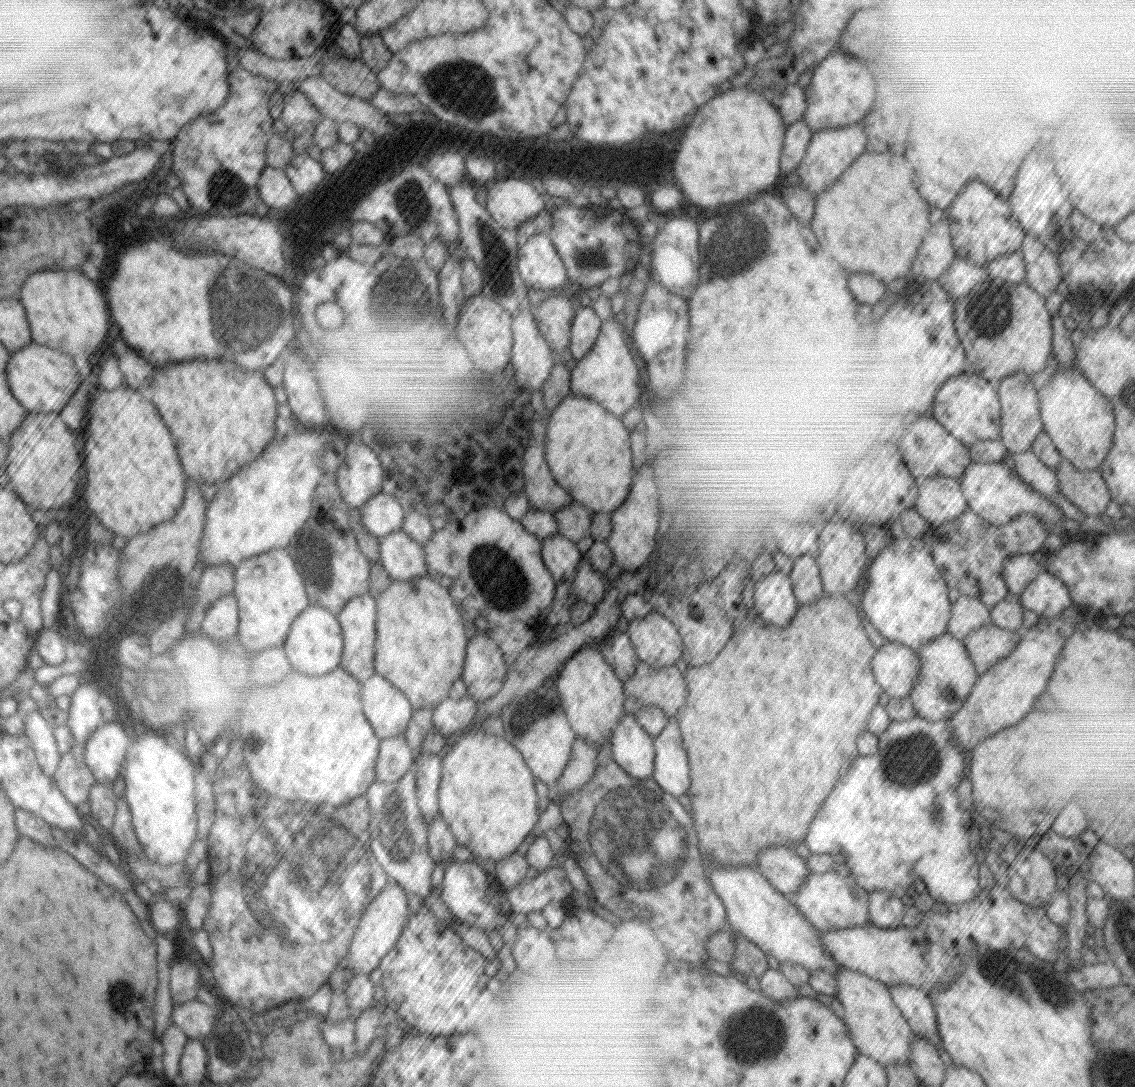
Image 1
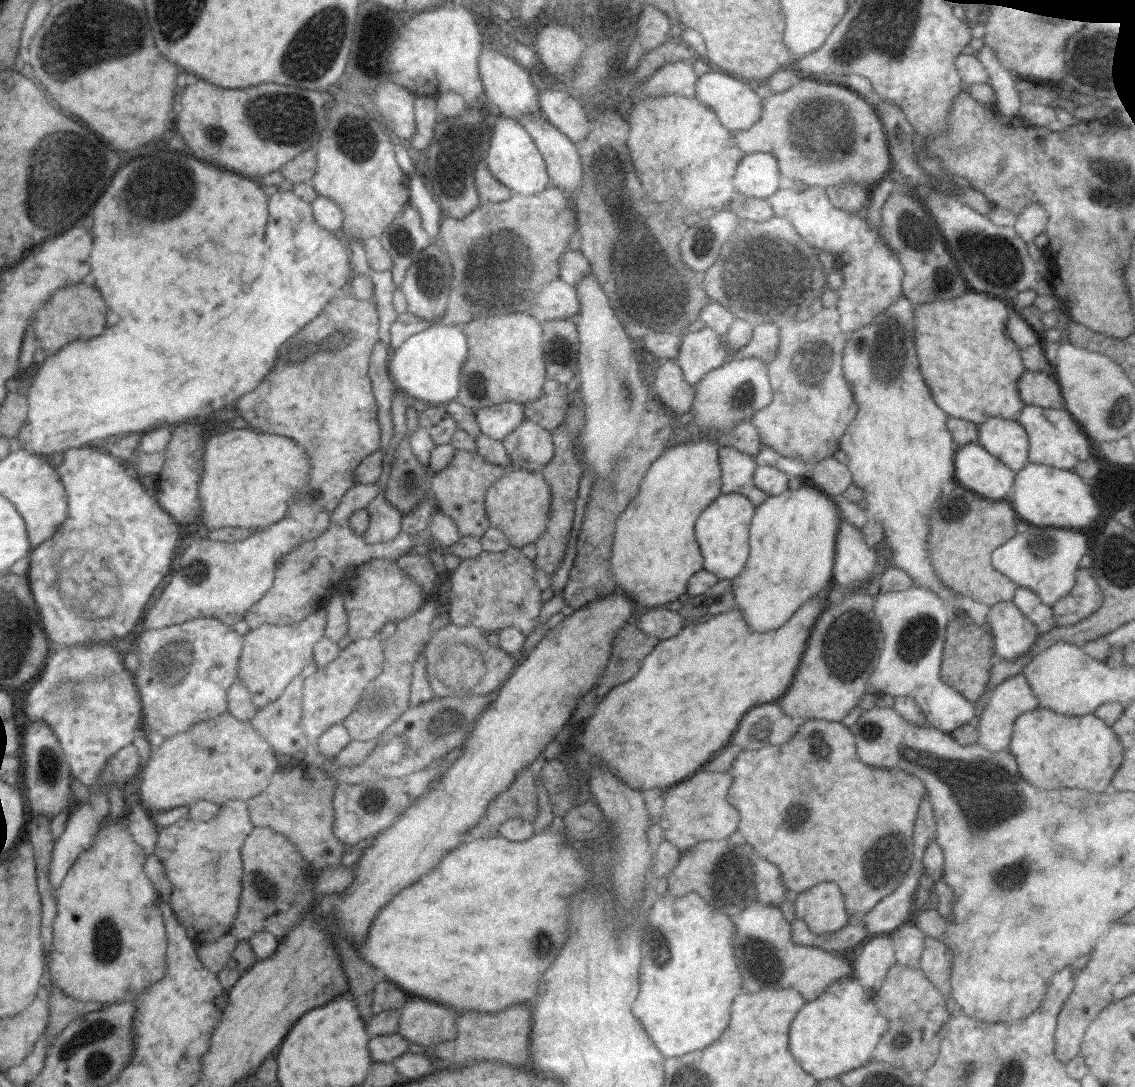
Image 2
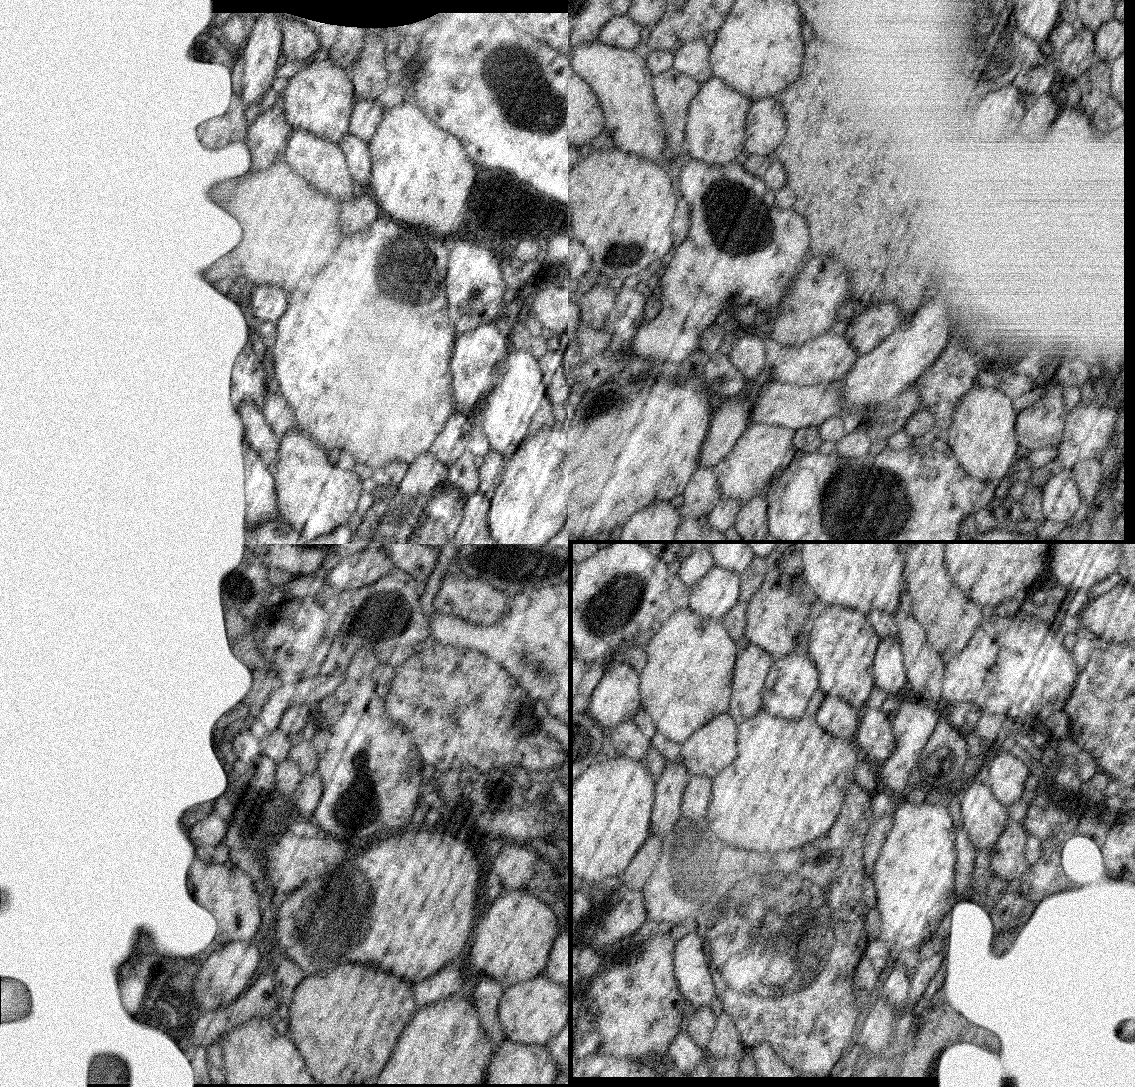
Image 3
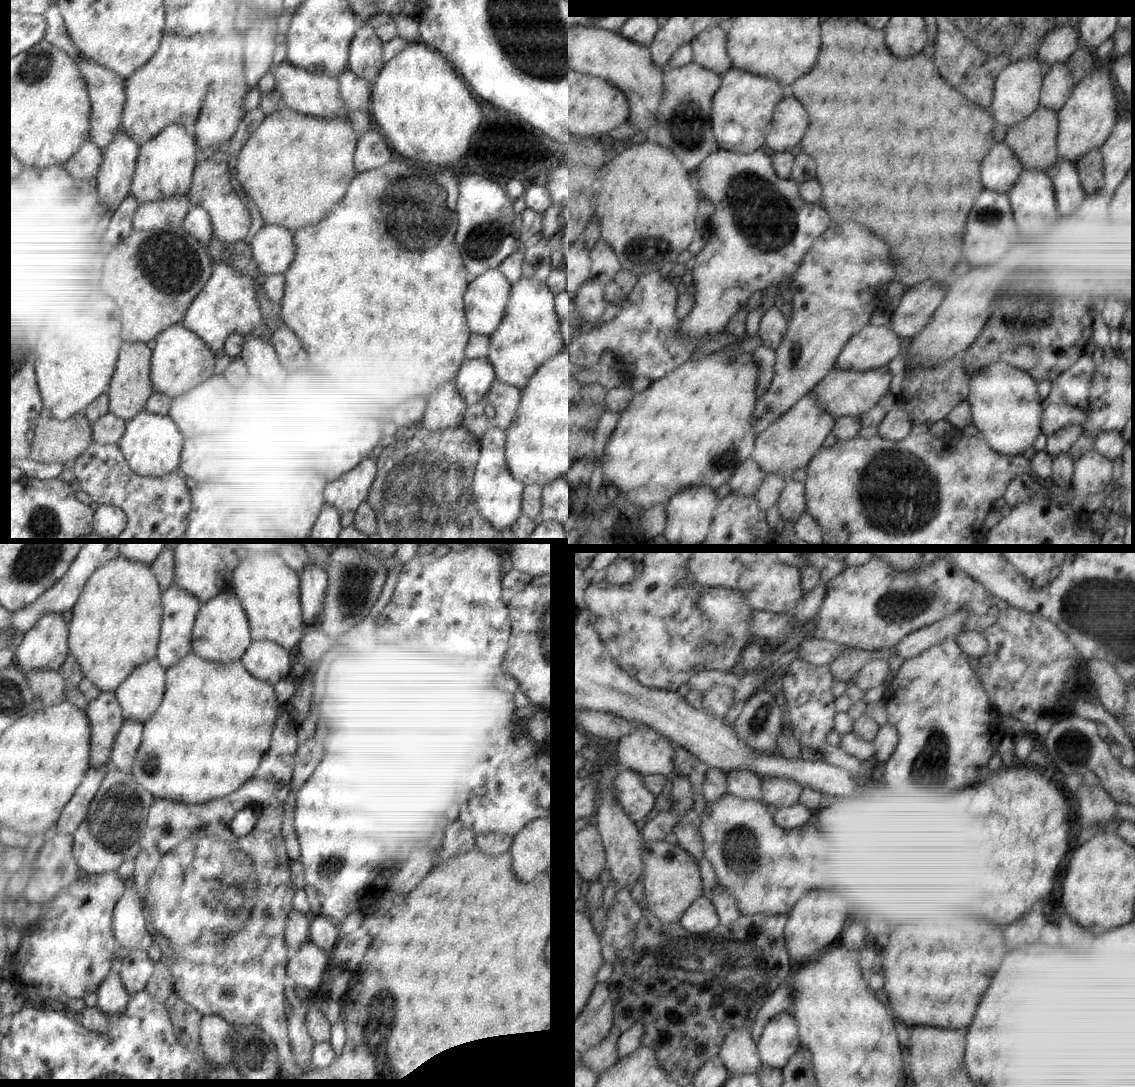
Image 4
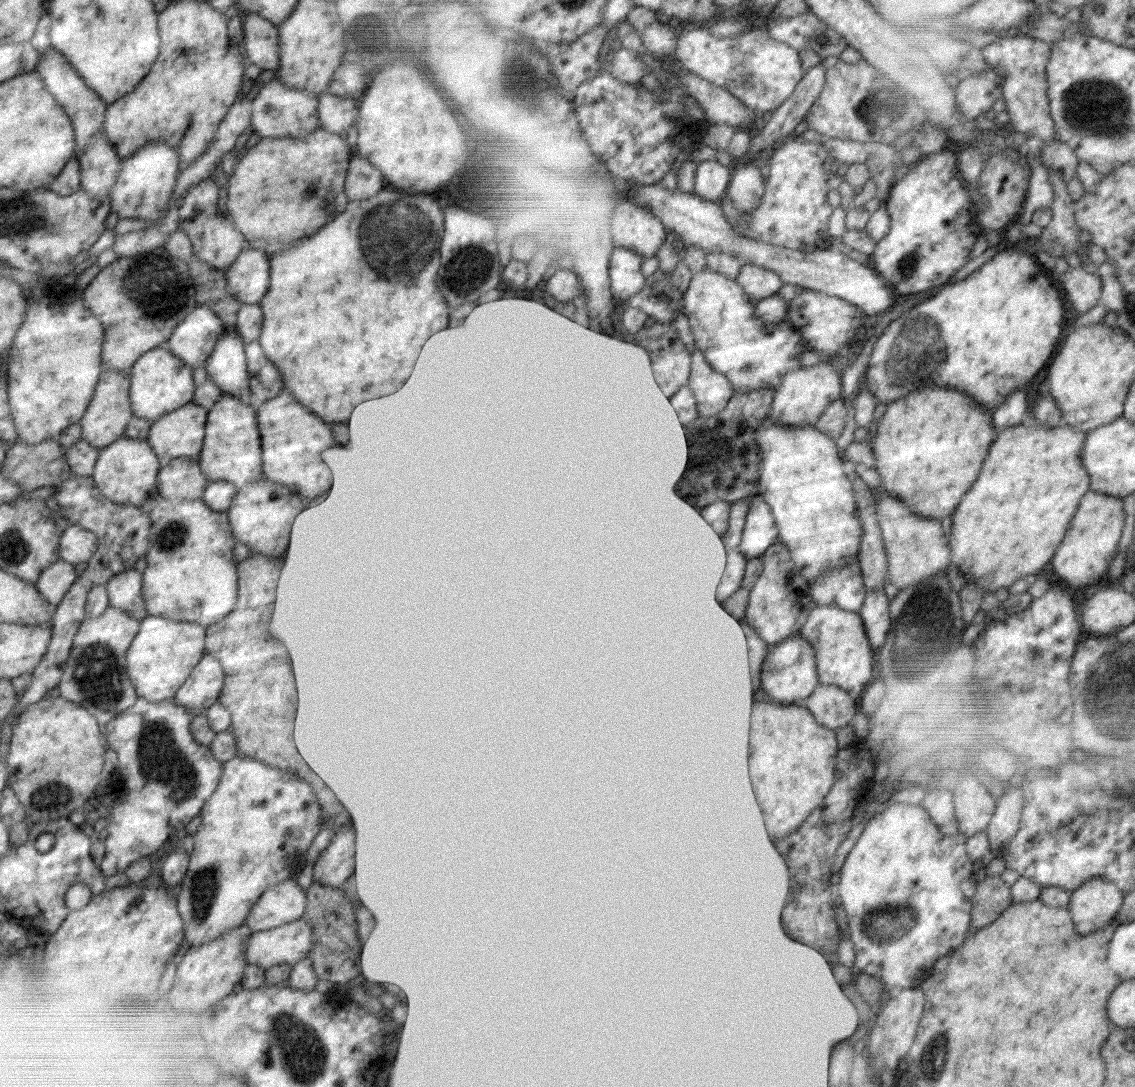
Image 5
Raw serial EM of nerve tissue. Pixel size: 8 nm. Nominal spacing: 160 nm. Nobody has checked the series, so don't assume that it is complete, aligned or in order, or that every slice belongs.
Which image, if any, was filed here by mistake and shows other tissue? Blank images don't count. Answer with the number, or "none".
2

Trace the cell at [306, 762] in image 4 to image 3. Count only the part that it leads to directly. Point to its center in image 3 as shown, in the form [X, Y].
[877, 836]

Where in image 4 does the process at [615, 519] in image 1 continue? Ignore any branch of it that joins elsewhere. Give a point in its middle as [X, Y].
[497, 494]

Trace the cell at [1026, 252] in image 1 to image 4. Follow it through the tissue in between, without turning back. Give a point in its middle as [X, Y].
[115, 177]

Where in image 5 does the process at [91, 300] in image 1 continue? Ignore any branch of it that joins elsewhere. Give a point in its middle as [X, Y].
[1089, 379]

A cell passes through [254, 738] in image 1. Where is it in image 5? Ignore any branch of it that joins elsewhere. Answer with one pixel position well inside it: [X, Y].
[777, 765]

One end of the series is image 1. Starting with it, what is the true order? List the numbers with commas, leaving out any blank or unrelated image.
1, 3, 4, 5

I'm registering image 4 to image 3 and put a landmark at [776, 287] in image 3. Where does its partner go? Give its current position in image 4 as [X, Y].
[808, 279]

